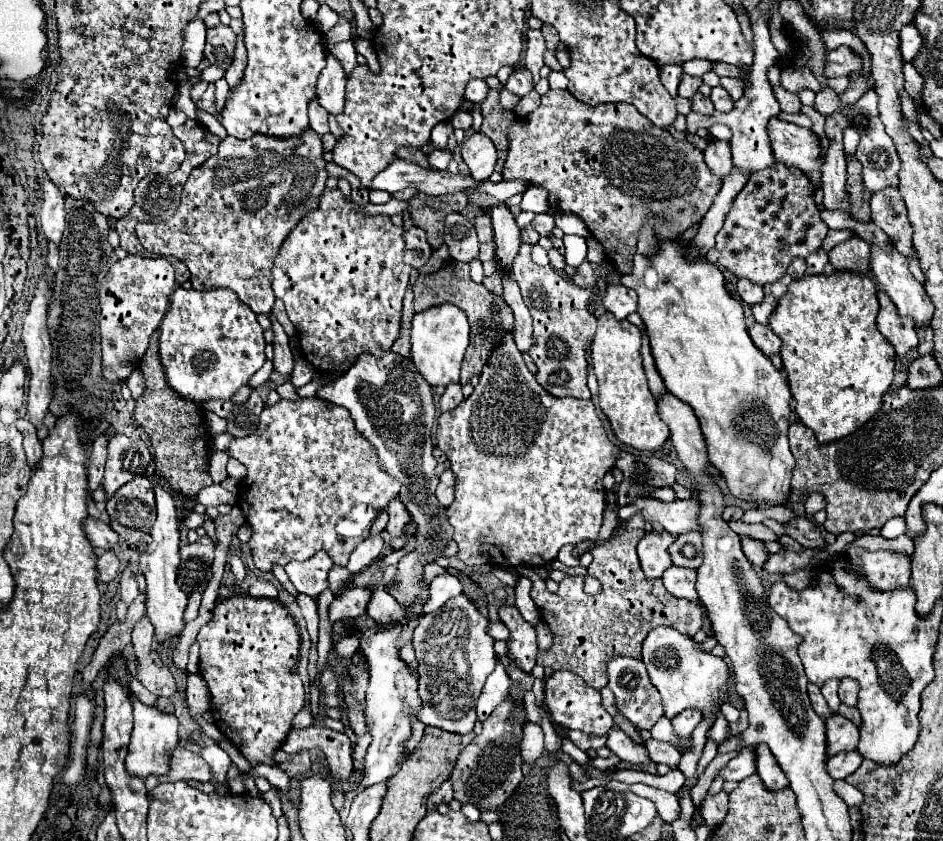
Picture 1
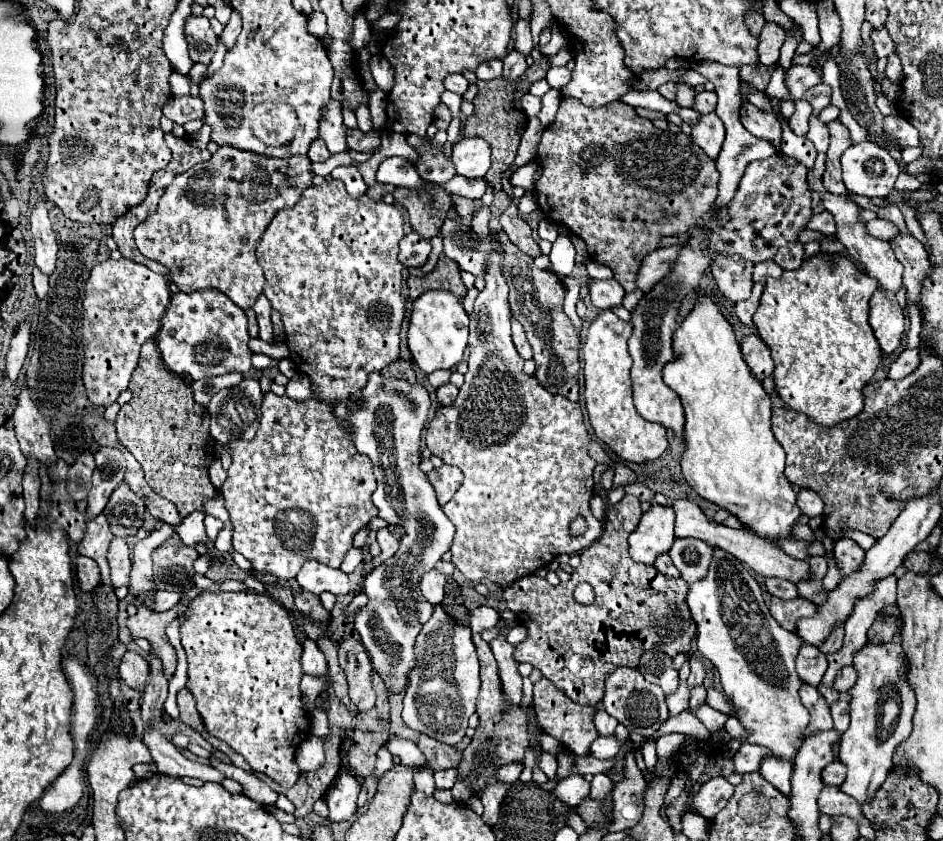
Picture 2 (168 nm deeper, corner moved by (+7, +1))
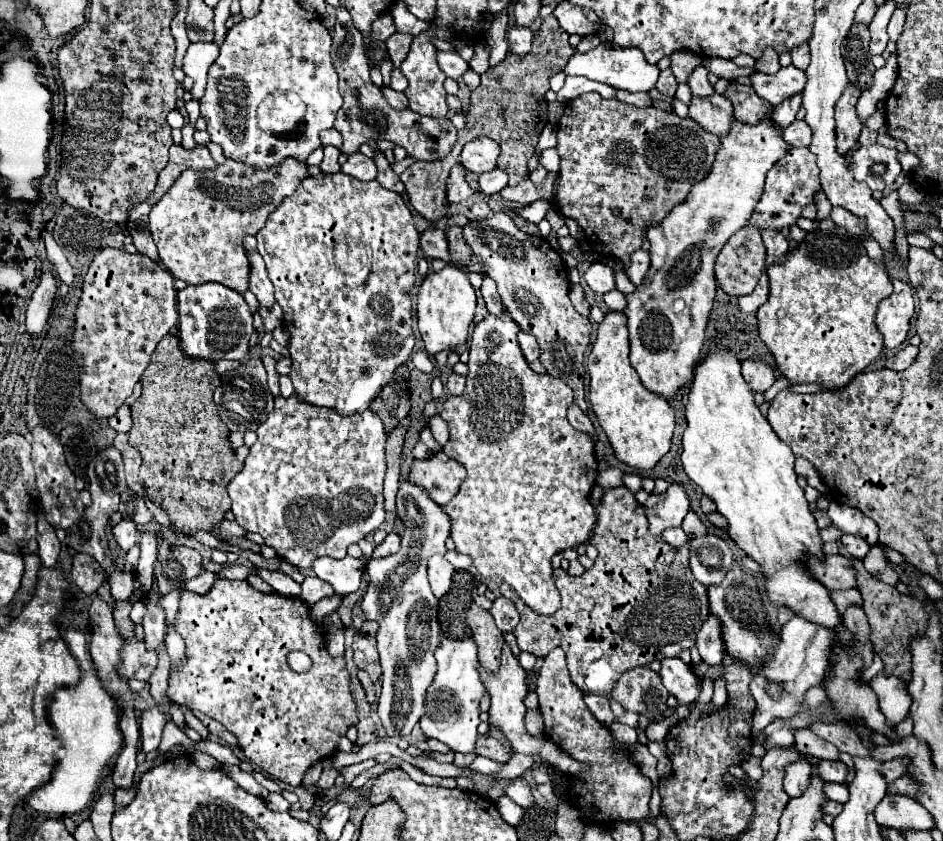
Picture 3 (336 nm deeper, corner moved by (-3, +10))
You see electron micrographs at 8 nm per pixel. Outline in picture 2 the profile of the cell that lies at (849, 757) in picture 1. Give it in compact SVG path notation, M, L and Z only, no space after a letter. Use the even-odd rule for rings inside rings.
M839 759L833 761L833 763L829 763L829 765L823 769L823 773L821 773L825 785L841 785L841 783L845 781L845 775L847 775L845 763L841 763Z

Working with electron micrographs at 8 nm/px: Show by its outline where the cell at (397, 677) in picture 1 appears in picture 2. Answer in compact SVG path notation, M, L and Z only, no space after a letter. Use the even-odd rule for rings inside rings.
M341 771L327 791L329 819L331 821L349 819L357 811L359 791L361 791L361 779L351 771Z

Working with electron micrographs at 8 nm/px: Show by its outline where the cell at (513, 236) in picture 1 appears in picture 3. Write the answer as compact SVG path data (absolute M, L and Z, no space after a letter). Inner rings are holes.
M507 312L499 318L487 314L483 322L475 324L465 392L459 398L447 398L439 414L451 432L443 452L467 470L459 492L443 506L443 512L451 518L455 548L473 558L473 566L481 576L499 576L515 588L527 606L538 614L550 616L561 605L551 558L557 552L585 544L597 522L589 502L589 492L597 478L597 460L589 436L567 422L567 406L573 402L571 388L561 378L535 374L529 368L517 344L517 332L519 328Z

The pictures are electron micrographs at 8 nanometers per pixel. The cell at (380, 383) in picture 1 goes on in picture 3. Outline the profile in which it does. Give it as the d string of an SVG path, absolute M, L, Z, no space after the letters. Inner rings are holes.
M407 480L401 482L397 492L397 516L407 528L401 536L401 548L397 554L367 562L369 586L361 602L363 616L379 622L377 648L381 654L383 690L377 702L377 714L387 736L411 734L413 726L425 714L425 694L437 672L433 654L439 646L441 632L437 622L439 600L433 596L427 580L427 558L433 554L445 554L445 540L451 534L451 520L447 520L441 506L435 506L423 490L411 486Z

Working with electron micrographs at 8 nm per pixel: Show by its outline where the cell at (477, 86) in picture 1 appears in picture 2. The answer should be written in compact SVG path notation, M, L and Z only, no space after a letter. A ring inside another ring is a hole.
M457 73L457 75L447 75L445 87L447 87L449 91L457 93L457 95L463 95L463 93L469 89L469 81L467 81L461 73Z

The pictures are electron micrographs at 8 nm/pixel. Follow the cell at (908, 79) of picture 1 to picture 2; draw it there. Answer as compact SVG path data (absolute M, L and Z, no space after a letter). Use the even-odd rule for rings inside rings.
M889 55L885 75L887 75L887 79L893 81L893 83L901 83L901 81L903 81L903 67L901 67L901 59L899 59L897 55Z

